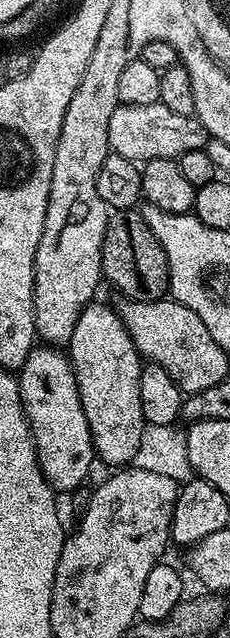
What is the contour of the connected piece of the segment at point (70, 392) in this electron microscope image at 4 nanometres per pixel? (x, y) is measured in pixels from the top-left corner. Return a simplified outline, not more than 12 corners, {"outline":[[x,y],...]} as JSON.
{"outline":[[69,354],[16,378],[44,477],[76,490],[96,456]]}

